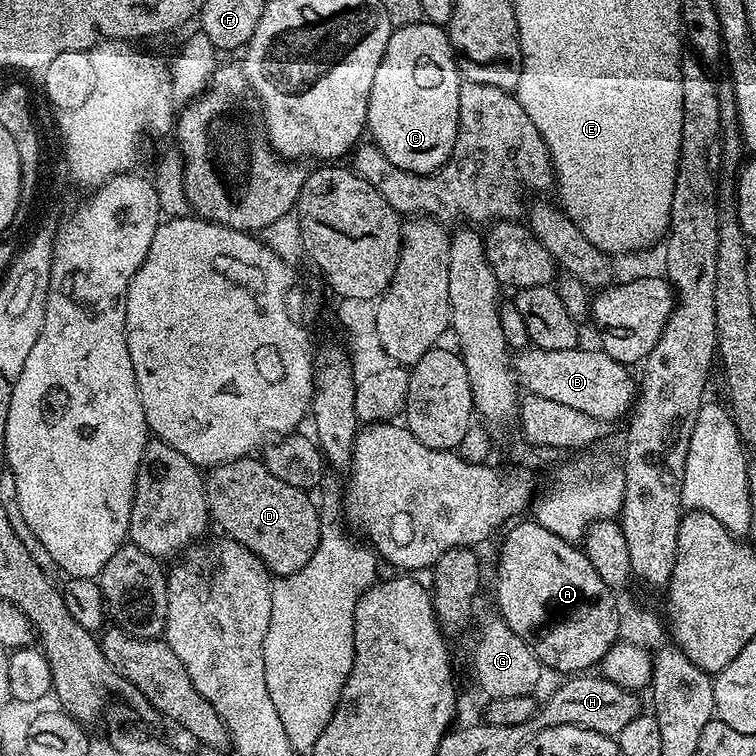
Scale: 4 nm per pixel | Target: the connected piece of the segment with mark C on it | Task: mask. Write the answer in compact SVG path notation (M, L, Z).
M427 22L395 29L382 54L382 62L378 62L374 86L370 86L366 132L371 143L376 144L378 150L382 150L382 154L386 154L386 158L390 158L390 162L402 170L416 176L436 172L452 157L456 145L461 83L462 72L458 67L458 57L452 51L445 29Z

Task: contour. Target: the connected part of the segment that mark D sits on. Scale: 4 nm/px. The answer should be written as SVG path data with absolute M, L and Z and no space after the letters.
M244 456L240 460L217 464L207 473L204 489L215 527L217 524L227 539L237 540L242 546L246 546L246 550L254 553L267 566L273 577L294 574L299 568L306 566L314 550L318 550L321 509L314 506L311 495L305 489L290 486L290 482L282 482L282 478L274 478L263 459Z

